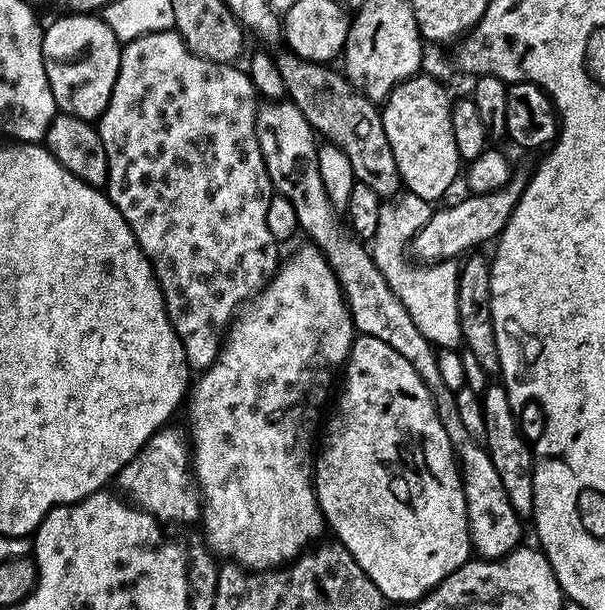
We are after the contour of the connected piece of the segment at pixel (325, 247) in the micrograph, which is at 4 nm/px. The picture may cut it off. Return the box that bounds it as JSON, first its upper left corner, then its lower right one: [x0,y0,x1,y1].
[257,99,521,559]

